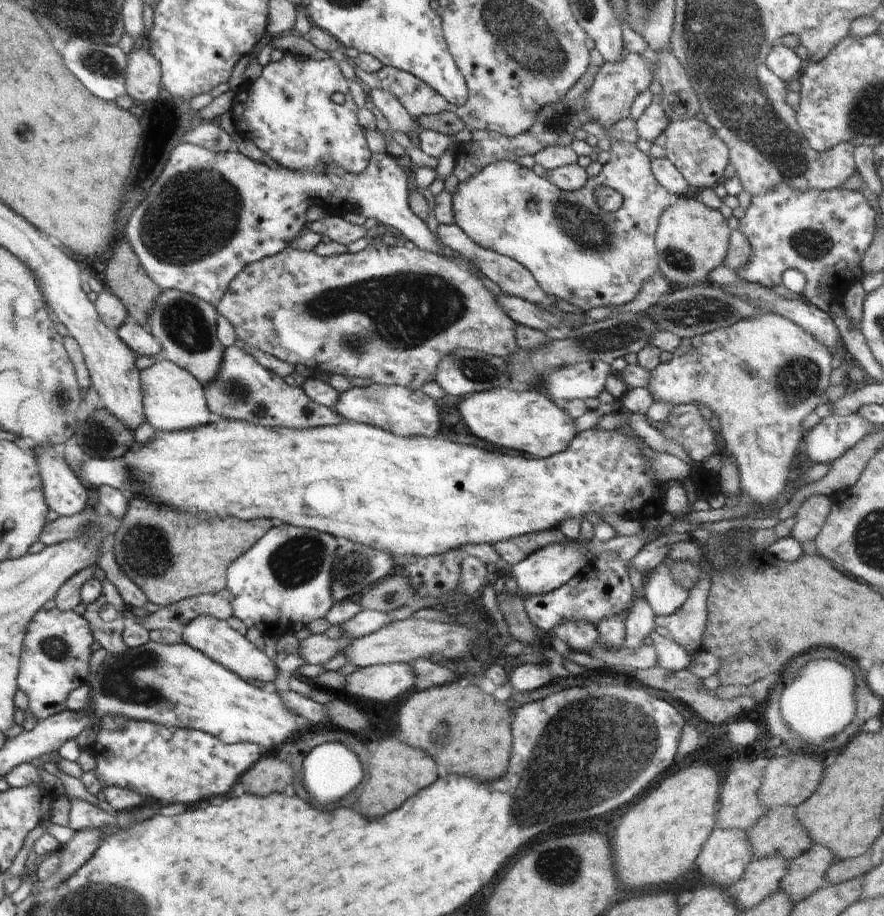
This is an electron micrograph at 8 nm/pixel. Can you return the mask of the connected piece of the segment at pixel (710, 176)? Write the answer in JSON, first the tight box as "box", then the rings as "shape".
{"box":[664,119,729,189],"shape":[[[697,119],[670,121],[665,134],[668,137],[664,150],[665,158],[681,173],[688,185],[713,189],[722,182],[722,174],[729,164],[729,151],[705,121]]]}

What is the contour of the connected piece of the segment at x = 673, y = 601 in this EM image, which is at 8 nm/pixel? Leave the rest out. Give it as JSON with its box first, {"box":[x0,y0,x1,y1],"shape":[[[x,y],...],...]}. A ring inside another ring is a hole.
{"box":[641,558,689,616],"shape":[[[666,558],[645,576],[641,594],[655,616],[673,614],[687,600],[689,590],[677,584],[671,574],[671,566],[675,562]]]}

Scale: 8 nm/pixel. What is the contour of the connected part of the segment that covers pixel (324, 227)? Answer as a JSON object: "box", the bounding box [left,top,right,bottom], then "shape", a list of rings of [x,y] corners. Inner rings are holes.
{"box":[314,215,371,247],"shape":[[[326,215],[324,219],[314,224],[314,232],[327,236],[331,241],[348,247],[354,241],[362,238],[371,238],[371,233],[363,228],[346,222],[342,217]]]}

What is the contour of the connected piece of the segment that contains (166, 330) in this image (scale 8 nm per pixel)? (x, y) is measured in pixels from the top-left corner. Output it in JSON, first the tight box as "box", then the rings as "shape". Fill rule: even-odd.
{"box":[149,291,224,387],"shape":[[[162,291],[149,315],[150,333],[162,348],[162,358],[174,362],[200,382],[202,387],[219,376],[223,364],[224,346],[217,336],[217,318],[214,306],[187,293]]]}

